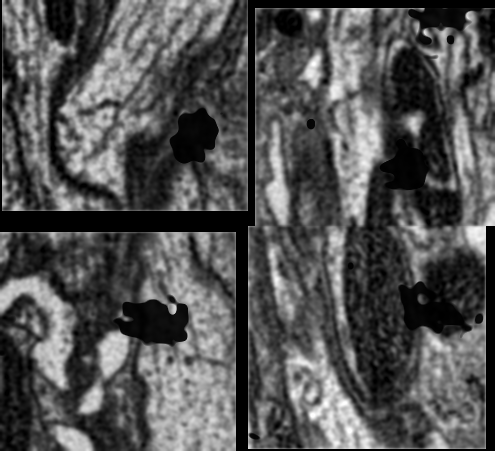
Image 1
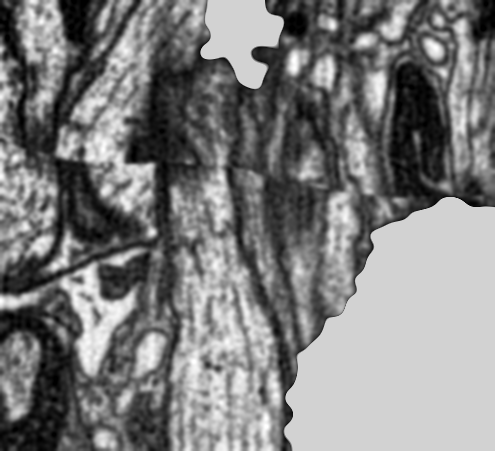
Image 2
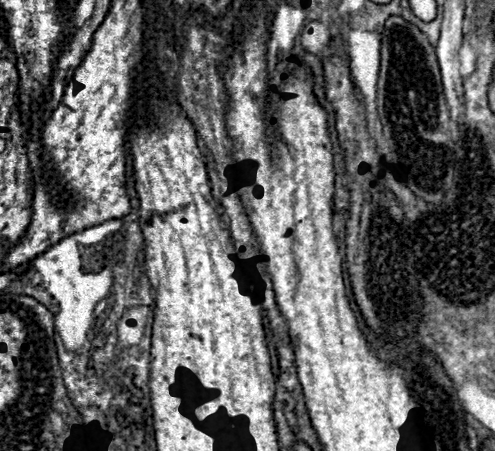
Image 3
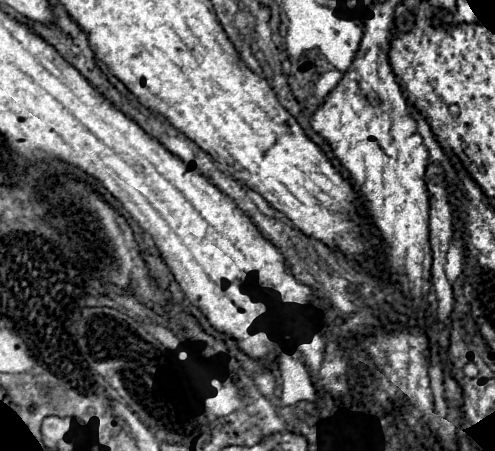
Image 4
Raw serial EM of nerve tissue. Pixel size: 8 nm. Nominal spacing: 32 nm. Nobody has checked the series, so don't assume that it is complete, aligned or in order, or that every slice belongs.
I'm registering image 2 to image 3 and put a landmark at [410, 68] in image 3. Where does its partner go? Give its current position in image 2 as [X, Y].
[417, 111]

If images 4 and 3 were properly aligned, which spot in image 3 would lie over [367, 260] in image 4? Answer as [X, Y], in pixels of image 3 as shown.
[152, 63]

